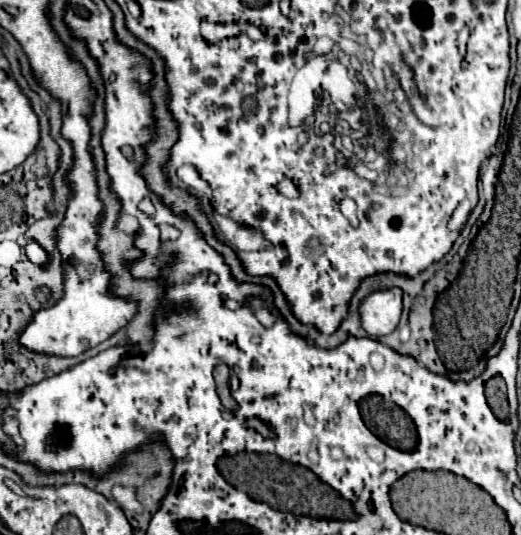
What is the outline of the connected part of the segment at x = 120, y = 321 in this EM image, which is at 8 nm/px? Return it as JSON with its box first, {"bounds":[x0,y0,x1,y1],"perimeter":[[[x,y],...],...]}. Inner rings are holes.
{"bounds":[18,254,136,356],"perimeter":[[[84,254],[84,262],[76,266],[76,274],[82,282],[72,282],[72,294],[78,298],[74,302],[74,312],[60,312],[60,310],[36,310],[32,312],[30,322],[26,324],[24,332],[18,338],[18,344],[34,354],[46,354],[46,356],[80,356],[88,348],[98,346],[106,338],[110,338],[116,330],[124,328],[126,322],[136,314],[136,304],[124,302],[122,298],[108,296],[108,274],[104,274],[102,262],[98,254]],[[90,286],[90,294],[88,294]]]}

